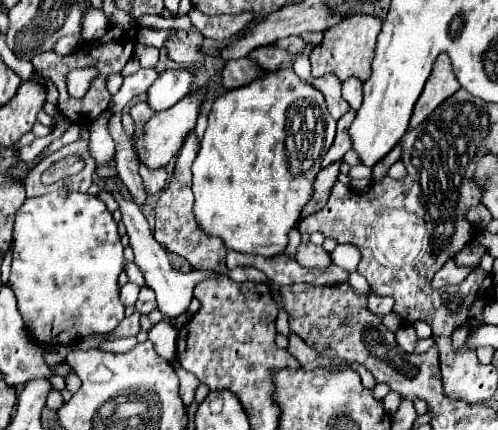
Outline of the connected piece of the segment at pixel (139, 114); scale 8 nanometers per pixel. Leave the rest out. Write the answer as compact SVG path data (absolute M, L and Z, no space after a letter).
M139 101L139 103L135 103L135 105L131 107L129 115L131 115L131 117L133 117L133 121L135 121L135 135L133 135L133 143L135 143L135 141L137 141L137 137L143 133L145 123L155 115L155 111L149 107L149 103L147 103L147 101Z

